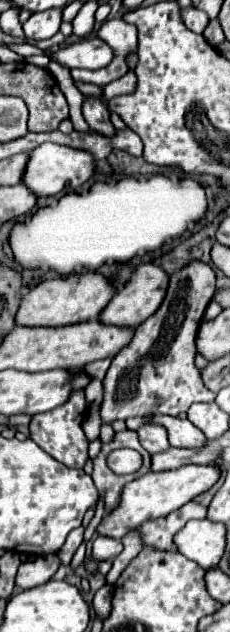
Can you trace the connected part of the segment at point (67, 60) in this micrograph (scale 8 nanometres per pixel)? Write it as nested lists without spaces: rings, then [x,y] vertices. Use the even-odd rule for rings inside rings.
[[[88,36],[52,52],[50,60],[66,68],[98,70],[98,68],[104,68],[112,60],[112,52],[110,52],[110,46],[104,44],[102,40],[98,40],[96,36]]]

